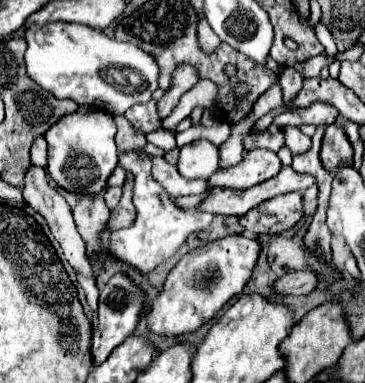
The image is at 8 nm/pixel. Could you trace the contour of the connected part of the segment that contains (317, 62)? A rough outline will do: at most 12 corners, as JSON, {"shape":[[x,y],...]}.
{"shape":[[323,53],[295,63],[293,69],[301,71],[303,77],[317,77],[323,65],[331,59]]}

